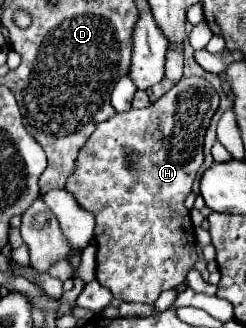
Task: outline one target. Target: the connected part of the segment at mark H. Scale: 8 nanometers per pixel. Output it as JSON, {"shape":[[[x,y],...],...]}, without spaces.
{"shape":[[[182,78],[162,98],[144,110],[128,110],[114,114],[102,122],[92,138],[84,144],[76,158],[76,170],[66,182],[66,190],[74,194],[80,208],[96,218],[96,280],[110,288],[114,298],[122,302],[154,304],[164,290],[176,288],[186,280],[198,252],[192,222],[184,200],[192,190],[196,172],[204,160],[204,132],[216,112],[218,92],[204,78]]]}

